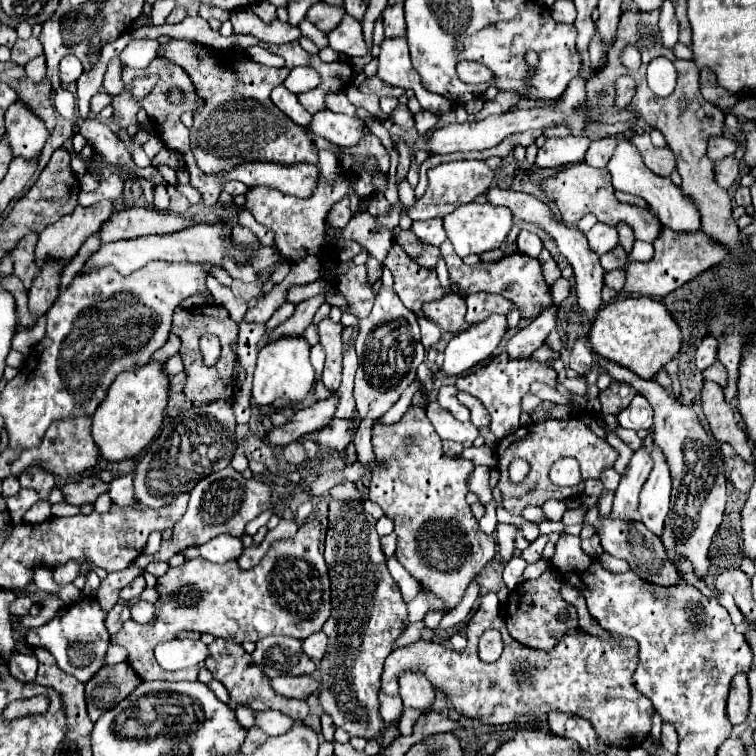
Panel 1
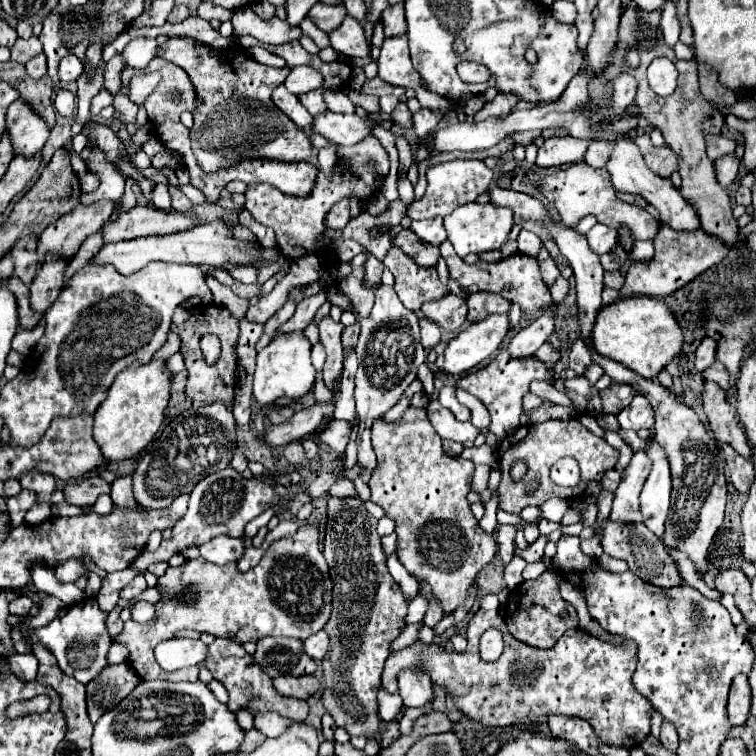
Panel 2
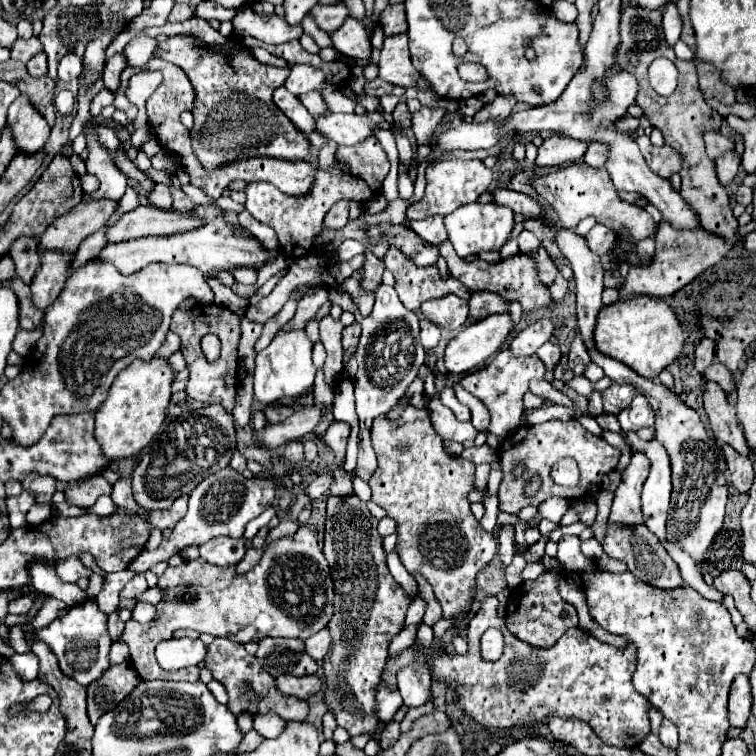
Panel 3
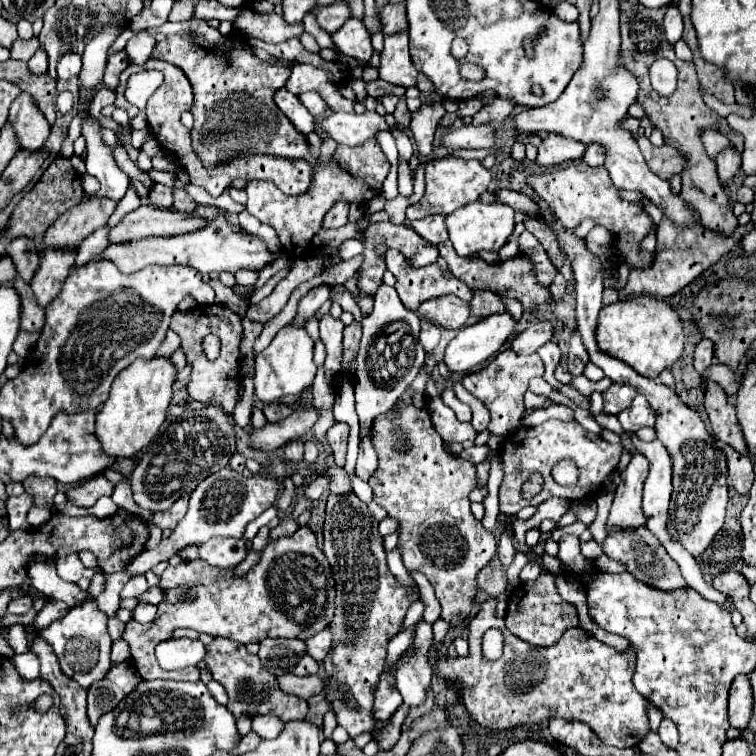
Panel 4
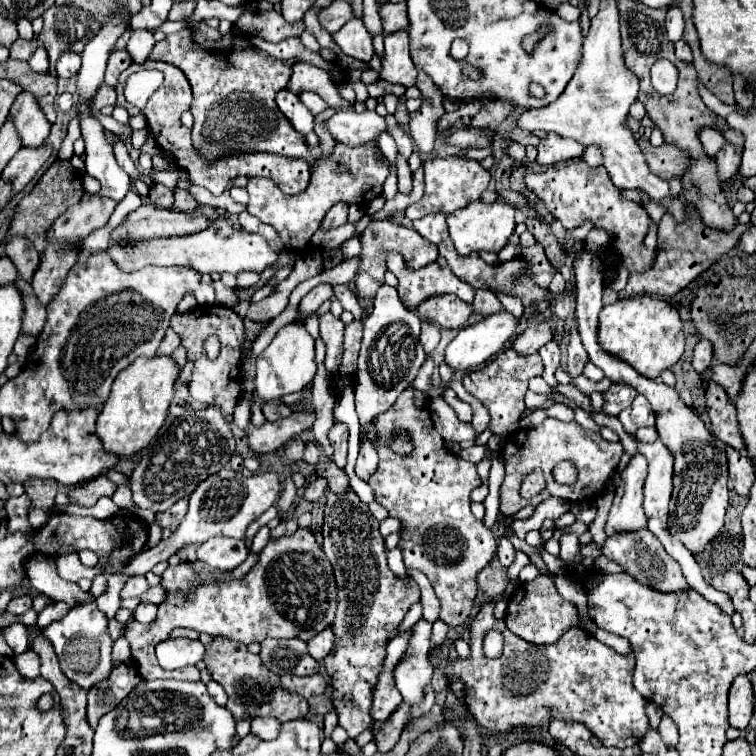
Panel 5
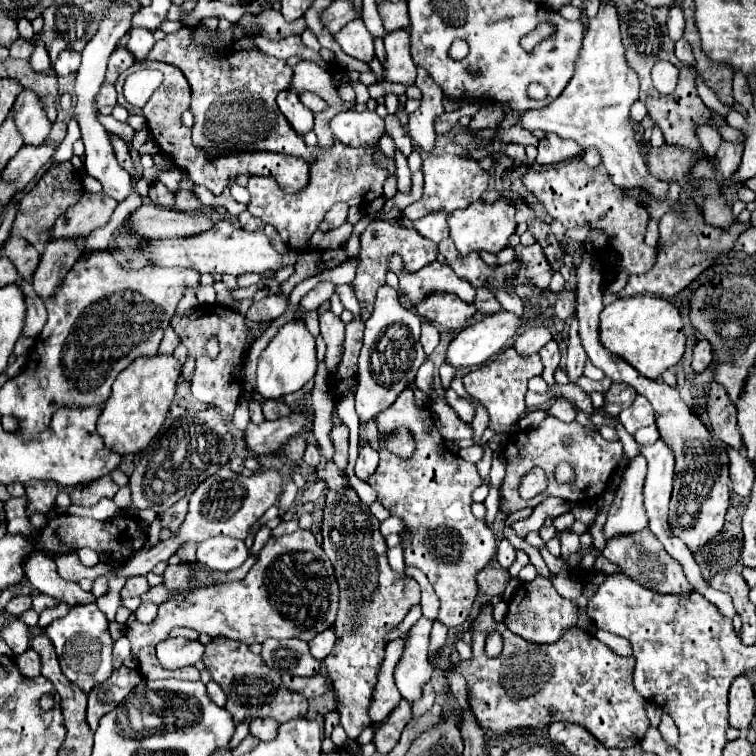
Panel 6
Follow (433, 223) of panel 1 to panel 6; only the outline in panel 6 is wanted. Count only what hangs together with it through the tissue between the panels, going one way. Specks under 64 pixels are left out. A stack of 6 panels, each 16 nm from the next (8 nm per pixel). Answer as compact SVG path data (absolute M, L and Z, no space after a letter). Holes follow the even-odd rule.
M432 212L430 216L416 220L414 230L418 230L424 238L434 240L438 244L440 240L448 238L448 232L450 232L446 218L448 218L448 212Z

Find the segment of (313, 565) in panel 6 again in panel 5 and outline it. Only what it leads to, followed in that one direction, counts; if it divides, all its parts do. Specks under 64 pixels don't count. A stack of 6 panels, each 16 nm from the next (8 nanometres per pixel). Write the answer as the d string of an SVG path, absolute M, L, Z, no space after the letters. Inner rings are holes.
M298 528L290 536L282 536L278 540L270 538L268 544L262 548L258 562L250 568L250 572L242 580L226 580L226 582L216 582L212 576L218 574L218 570L212 570L200 562L182 562L178 566L168 566L166 572L162 574L162 586L170 590L170 598L158 606L158 616L150 624L138 624L136 620L126 626L124 636L128 638L132 646L132 656L138 662L138 672L144 680L176 679L186 681L200 680L200 671L195 667L188 669L178 669L173 671L160 668L154 646L170 636L170 630L184 626L192 628L196 632L204 632L210 636L228 636L230 640L238 640L244 644L252 642L262 642L266 638L296 638L302 636L300 640L310 640L318 632L330 628L334 614L336 614L336 604L338 604L338 588L336 580L332 576L332 564L328 564L328 558L324 556L324 550L318 546L314 534L310 530ZM204 576L202 584L196 584ZM282 606L282 612L280 608Z

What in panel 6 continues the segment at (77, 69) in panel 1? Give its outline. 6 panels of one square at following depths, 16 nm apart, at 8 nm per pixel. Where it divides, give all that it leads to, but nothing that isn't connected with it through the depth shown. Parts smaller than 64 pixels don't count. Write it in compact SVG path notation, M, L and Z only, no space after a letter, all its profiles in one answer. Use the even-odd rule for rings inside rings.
M64 50L54 62L54 70L58 76L70 76L76 74L76 68L80 68L80 52Z

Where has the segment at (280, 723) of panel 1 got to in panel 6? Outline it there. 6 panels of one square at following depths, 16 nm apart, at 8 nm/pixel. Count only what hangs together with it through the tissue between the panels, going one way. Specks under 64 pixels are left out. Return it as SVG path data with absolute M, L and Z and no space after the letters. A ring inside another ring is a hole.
M252 720L250 722L250 734L258 740L272 740L276 736L278 722L276 720Z

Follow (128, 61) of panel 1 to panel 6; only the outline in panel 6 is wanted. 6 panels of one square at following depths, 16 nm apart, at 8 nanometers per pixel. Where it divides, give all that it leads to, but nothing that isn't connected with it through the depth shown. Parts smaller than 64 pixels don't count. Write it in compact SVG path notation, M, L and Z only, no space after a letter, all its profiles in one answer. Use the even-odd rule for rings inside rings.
M132 28L130 38L128 38L128 50L138 58L146 58L146 54L152 50L154 46L154 36L150 30L146 28Z

